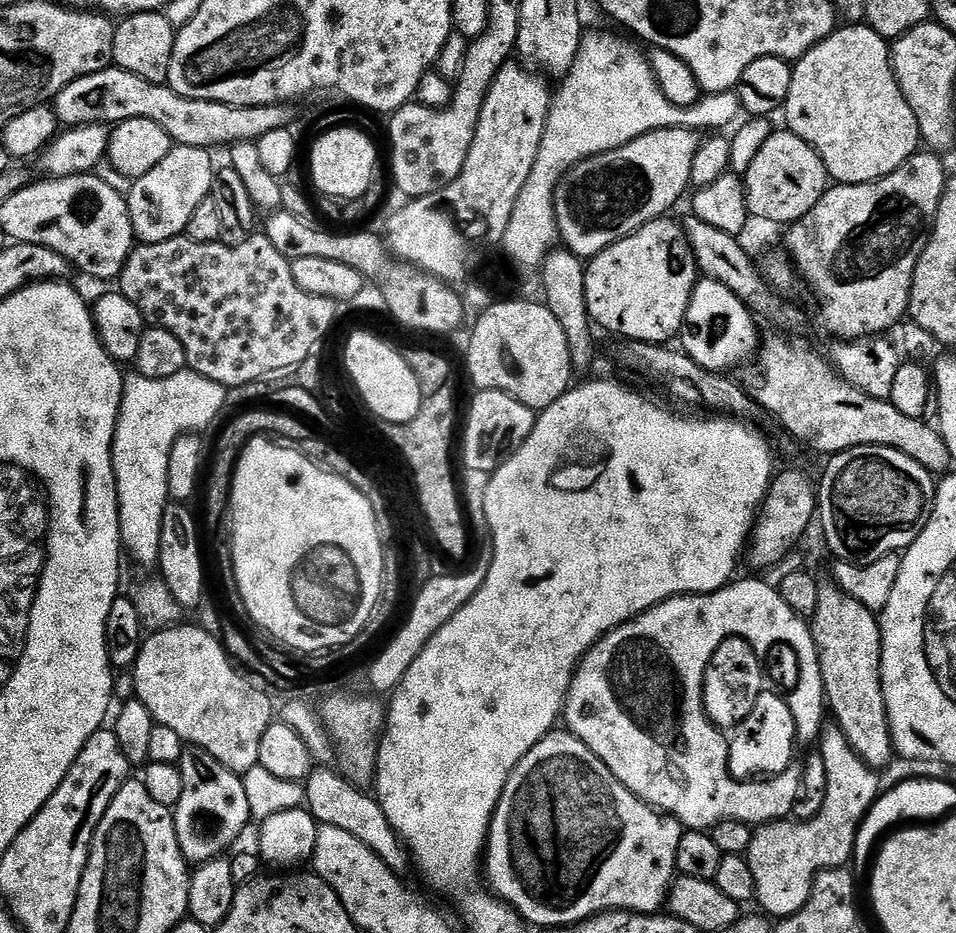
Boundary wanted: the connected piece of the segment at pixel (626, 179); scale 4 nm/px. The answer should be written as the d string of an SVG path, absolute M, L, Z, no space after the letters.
M596 156L569 167L554 189L555 196L556 224L560 227L561 238L564 239L563 247L581 258L597 256L609 244L637 232L643 224L671 213L678 204L677 200L668 200L668 184L652 184L652 180L648 180L648 176L640 172L640 168L632 168L632 164L596 164Z

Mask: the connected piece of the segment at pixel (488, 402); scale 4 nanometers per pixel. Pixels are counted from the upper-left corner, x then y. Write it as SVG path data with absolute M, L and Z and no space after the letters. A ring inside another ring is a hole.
M477 391L472 405L468 408L468 417L462 420L462 439L458 444L458 456L472 472L491 474L504 463L513 450L524 443L533 426L537 413L522 402L515 400L508 392ZM464 436L464 441L463 440Z

